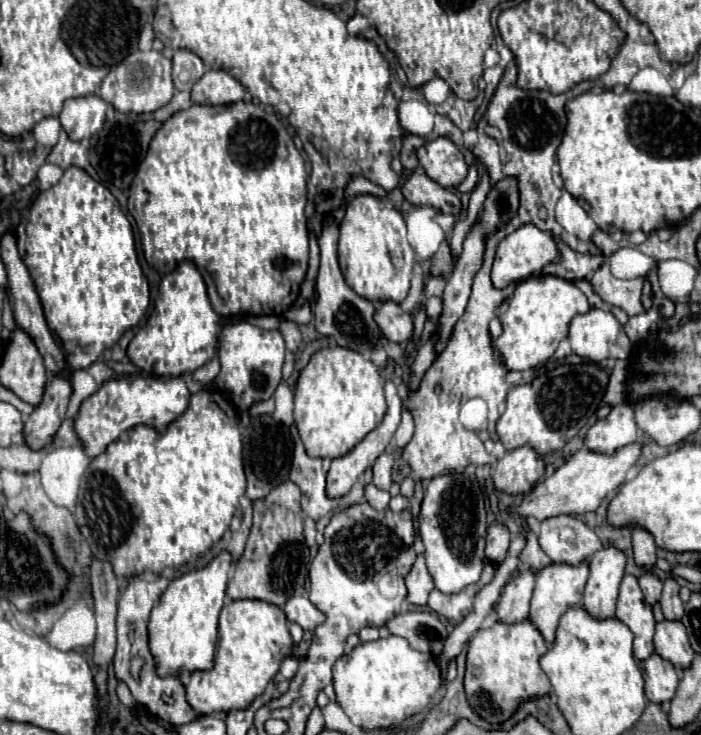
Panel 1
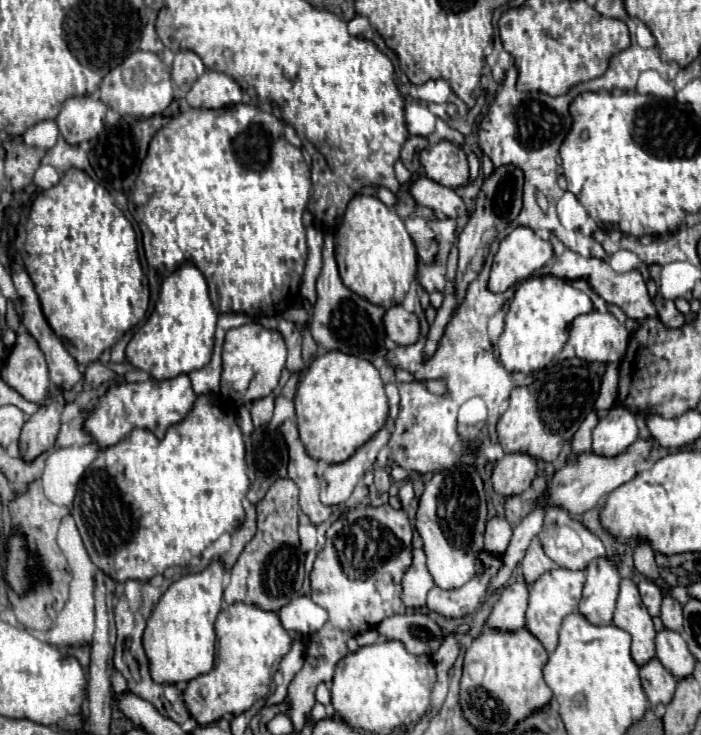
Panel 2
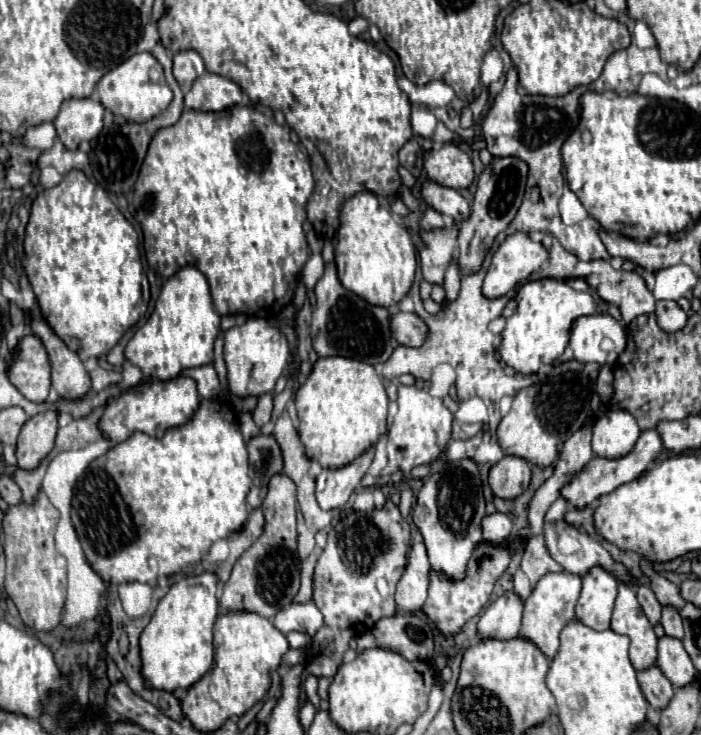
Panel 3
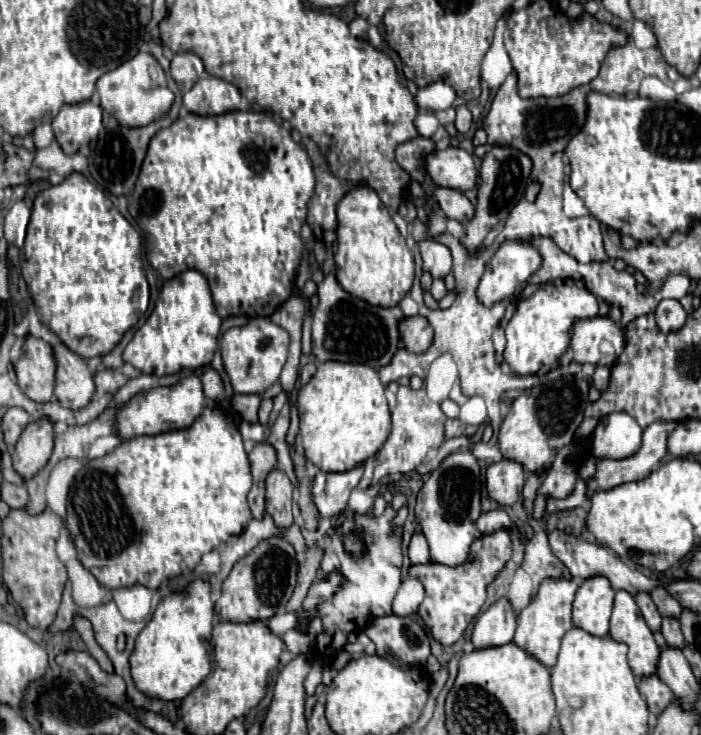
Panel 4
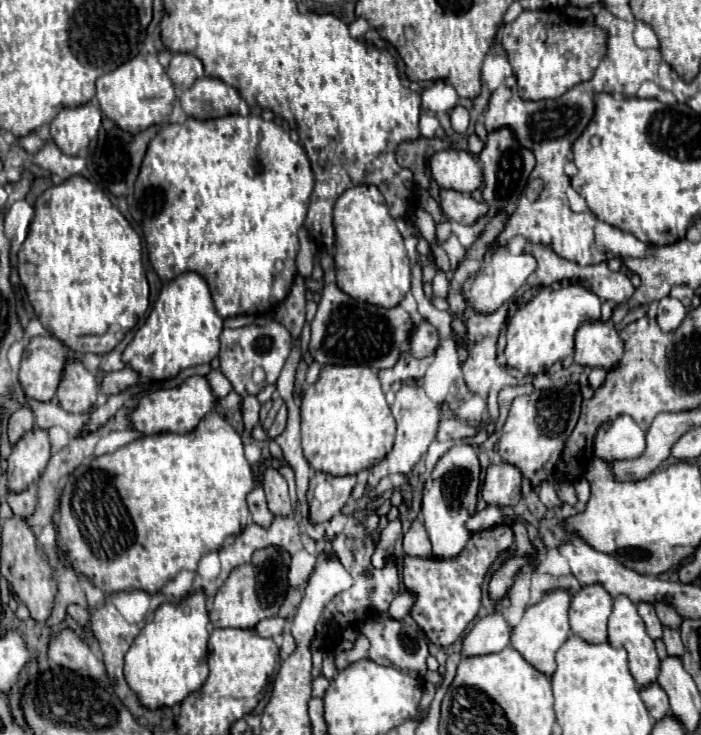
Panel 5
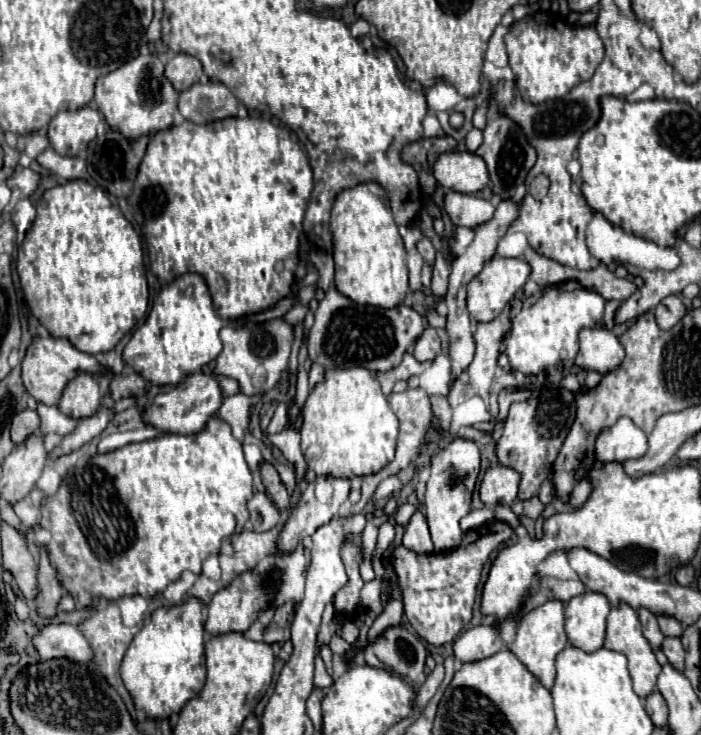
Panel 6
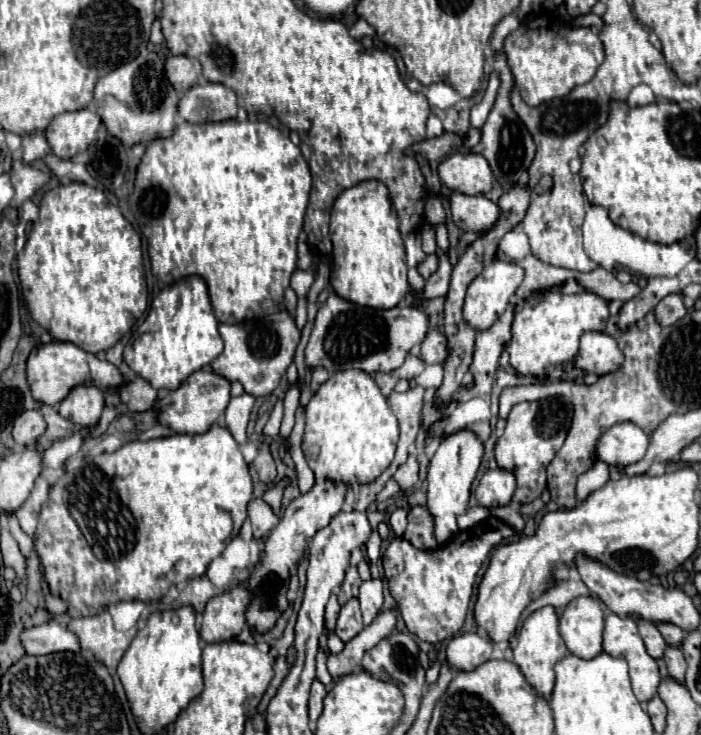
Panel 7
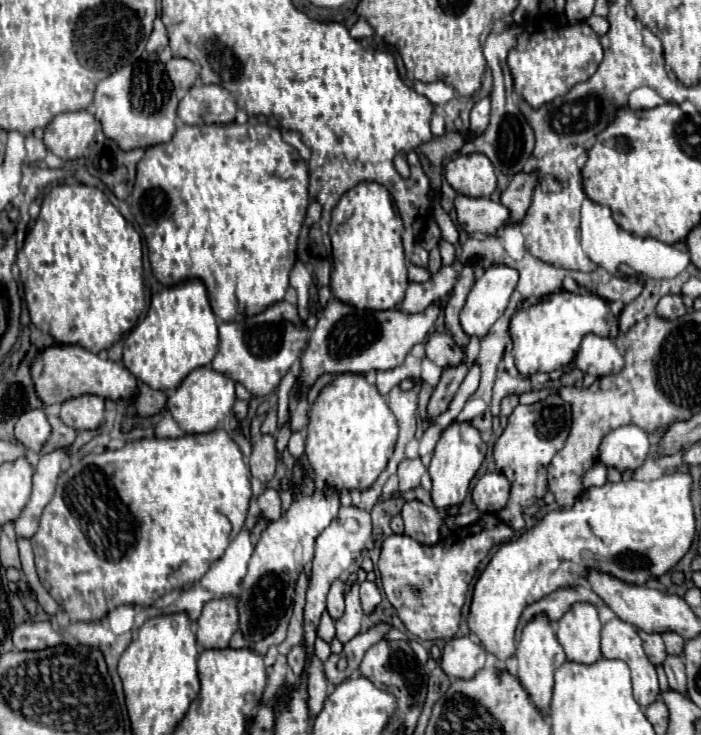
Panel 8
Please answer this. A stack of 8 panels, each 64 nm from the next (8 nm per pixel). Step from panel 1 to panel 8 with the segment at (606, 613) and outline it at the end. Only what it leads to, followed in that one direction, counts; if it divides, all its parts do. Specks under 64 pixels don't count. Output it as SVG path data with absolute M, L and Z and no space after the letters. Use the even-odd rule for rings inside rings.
M580 602L564 614L556 626L556 636L566 652L566 660L578 664L594 664L602 658L600 654L600 618L592 604Z

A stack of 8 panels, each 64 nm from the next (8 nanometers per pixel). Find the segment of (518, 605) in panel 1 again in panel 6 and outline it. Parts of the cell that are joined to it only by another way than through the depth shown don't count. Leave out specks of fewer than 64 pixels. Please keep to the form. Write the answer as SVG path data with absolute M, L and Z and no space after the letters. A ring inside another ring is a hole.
M480 624L470 630L466 630L456 642L454 642L454 658L462 664L484 660L492 654L496 654L502 646L500 630L496 624Z

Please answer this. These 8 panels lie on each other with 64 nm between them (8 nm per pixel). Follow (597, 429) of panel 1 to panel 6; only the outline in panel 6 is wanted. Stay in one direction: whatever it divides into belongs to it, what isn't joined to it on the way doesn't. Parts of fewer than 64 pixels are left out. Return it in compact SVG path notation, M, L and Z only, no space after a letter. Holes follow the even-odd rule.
M620 418L612 428L600 432L596 440L596 460L626 462L642 458L648 450L646 434L628 418Z

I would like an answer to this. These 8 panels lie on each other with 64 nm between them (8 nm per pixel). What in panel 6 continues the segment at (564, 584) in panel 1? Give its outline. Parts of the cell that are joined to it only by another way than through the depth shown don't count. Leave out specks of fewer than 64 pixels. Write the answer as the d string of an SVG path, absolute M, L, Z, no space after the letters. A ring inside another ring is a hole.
M550 600L520 618L518 632L510 650L540 680L540 684L544 684L544 688L550 690L556 676L554 660L558 652L562 652L566 646L568 646L568 638L564 632L564 602Z

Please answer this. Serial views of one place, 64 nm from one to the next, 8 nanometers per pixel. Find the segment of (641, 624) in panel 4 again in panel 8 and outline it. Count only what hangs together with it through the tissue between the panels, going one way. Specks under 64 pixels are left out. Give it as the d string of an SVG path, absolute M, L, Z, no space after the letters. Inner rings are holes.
M612 618L610 622L606 622L602 628L600 650L604 658L618 658L628 664L632 672L634 698L642 708L660 698L656 668L648 662L642 640L634 626L620 618Z

